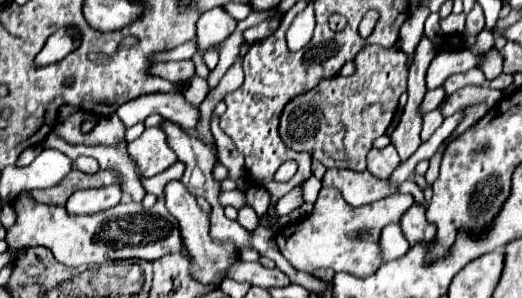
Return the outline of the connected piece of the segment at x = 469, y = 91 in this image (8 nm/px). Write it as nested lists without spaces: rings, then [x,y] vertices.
[[[464,86],[458,92],[446,96],[446,100],[442,104],[442,116],[444,118],[452,116],[454,112],[458,112],[466,106],[478,104],[478,102],[486,102],[492,108],[500,98],[502,98],[500,90],[490,90],[490,88],[484,88],[484,86]]]

